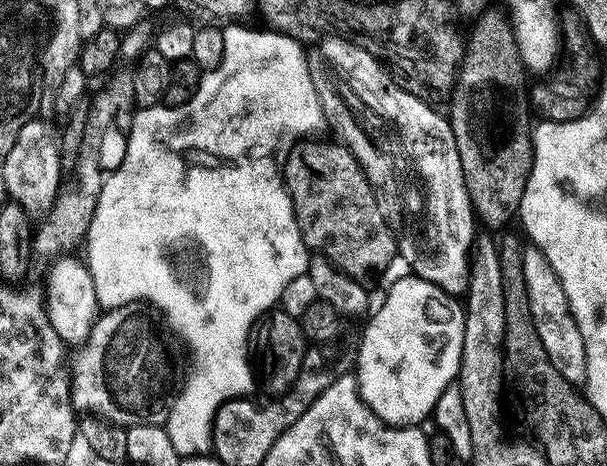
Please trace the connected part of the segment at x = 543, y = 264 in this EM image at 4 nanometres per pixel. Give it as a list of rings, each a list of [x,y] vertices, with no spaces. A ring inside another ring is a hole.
[[[528,247],[524,249],[522,259],[522,275],[526,283],[526,295],[530,299],[530,315],[534,319],[534,328],[542,338],[542,347],[554,363],[558,375],[571,385],[583,386],[586,375],[586,343],[582,343],[582,331],[578,331],[578,323],[570,311],[570,303],[566,299],[566,291],[562,291],[562,283],[558,275],[554,275],[554,267],[546,259],[541,249]]]

